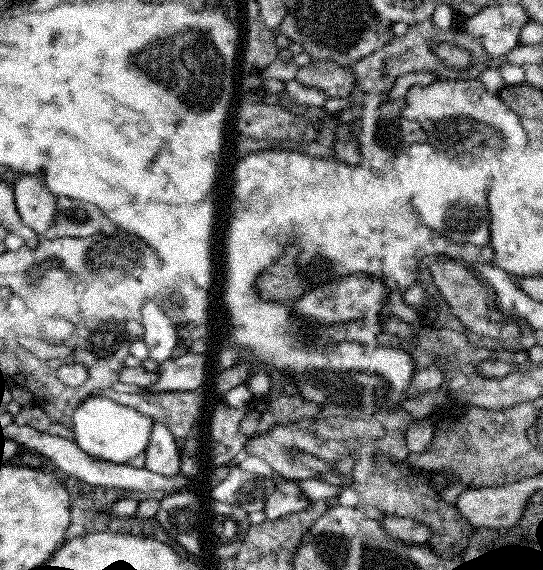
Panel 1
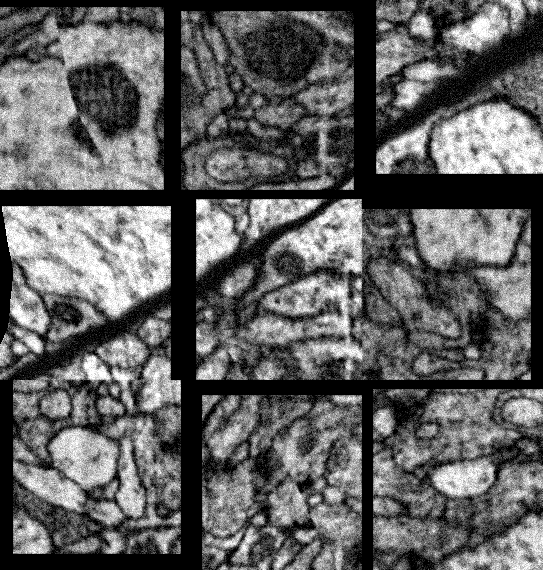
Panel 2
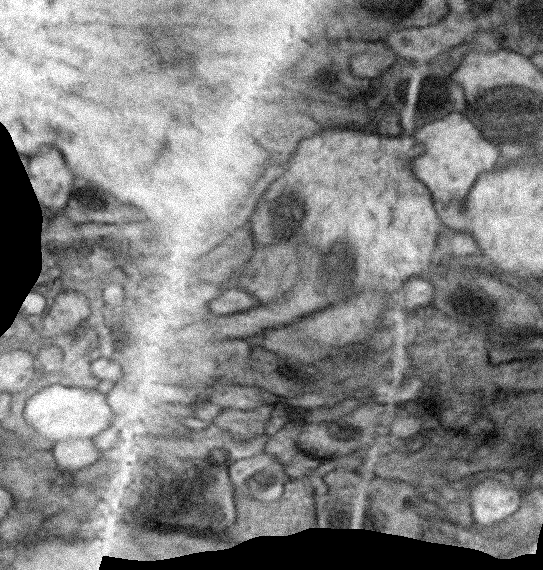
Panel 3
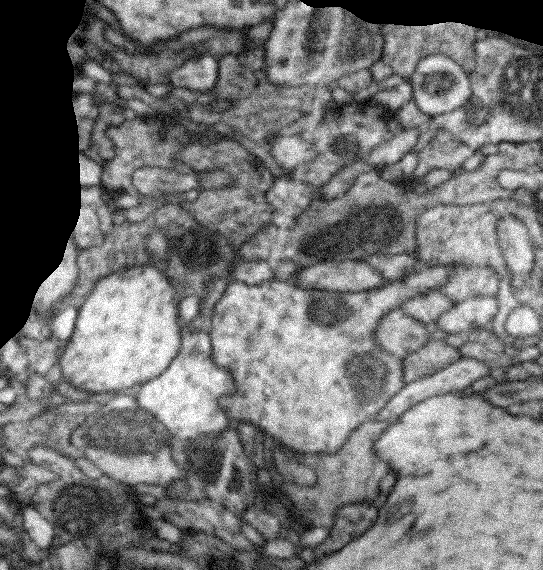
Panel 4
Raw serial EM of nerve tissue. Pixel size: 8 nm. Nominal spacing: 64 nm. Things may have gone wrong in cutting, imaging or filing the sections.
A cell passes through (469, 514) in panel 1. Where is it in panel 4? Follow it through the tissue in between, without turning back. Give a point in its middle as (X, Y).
(199, 74)

